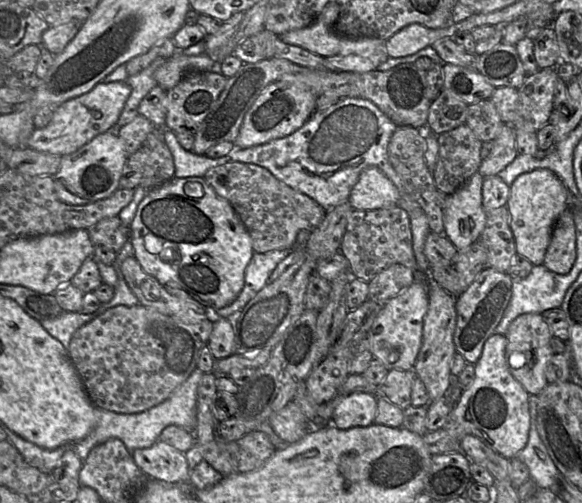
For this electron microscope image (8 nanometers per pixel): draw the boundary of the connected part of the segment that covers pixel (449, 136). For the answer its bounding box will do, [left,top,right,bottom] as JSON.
[433,123,483,195]

